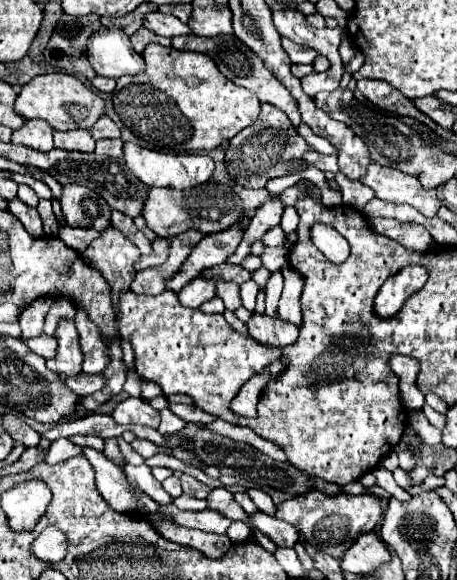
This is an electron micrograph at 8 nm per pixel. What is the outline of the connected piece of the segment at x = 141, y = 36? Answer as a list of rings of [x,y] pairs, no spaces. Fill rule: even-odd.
[[[141,27],[137,33],[133,33],[133,35],[131,35],[131,43],[133,43],[133,49],[135,49],[137,53],[143,53],[145,45],[149,45],[149,43],[171,45],[171,39],[169,39],[169,37],[161,37],[161,35],[157,35],[157,33],[153,33],[153,31],[149,31],[149,29]]]

